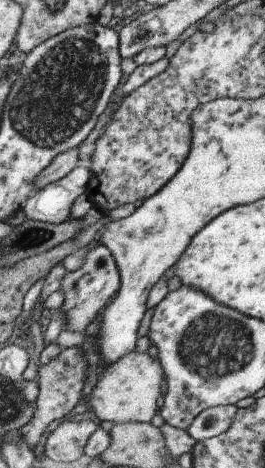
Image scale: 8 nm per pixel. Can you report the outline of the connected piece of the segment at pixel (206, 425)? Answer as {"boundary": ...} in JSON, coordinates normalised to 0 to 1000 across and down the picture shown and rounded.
{"boundary":[[[875,863],[777,872],[732,893],[698,921],[736,944],[815,934],[868,912],[891,876],[891,865]]]}

